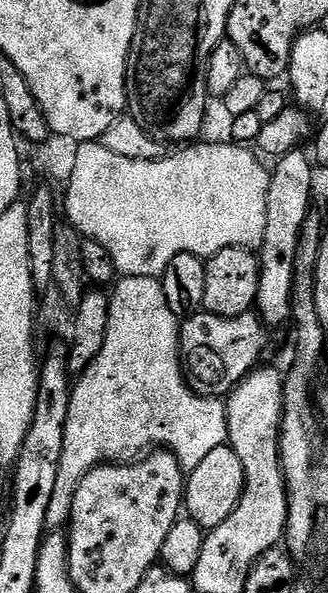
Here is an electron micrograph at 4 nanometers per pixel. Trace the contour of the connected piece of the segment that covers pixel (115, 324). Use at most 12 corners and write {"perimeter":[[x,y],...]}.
{"perimeter":[[121,277],[76,378],[46,526],[96,465],[226,444],[156,277]]}

